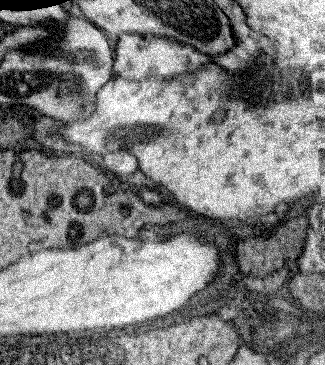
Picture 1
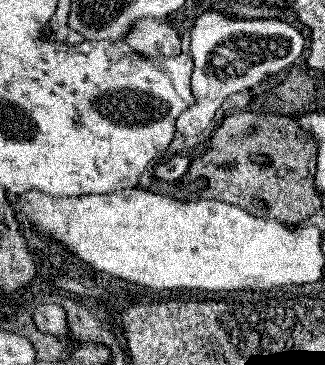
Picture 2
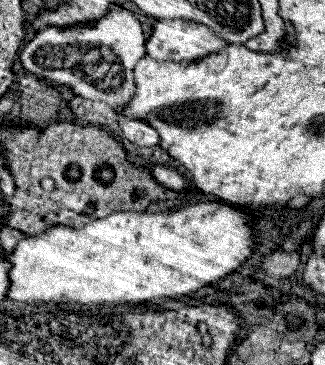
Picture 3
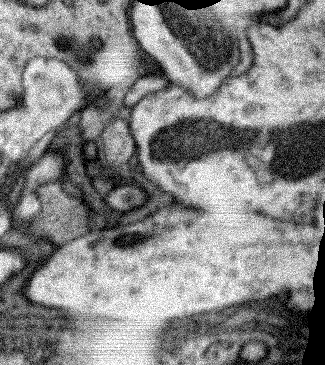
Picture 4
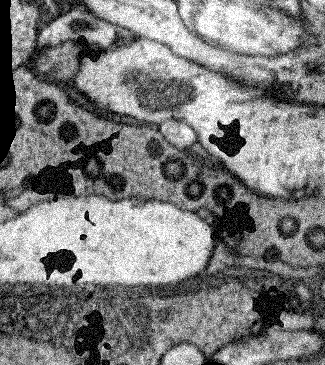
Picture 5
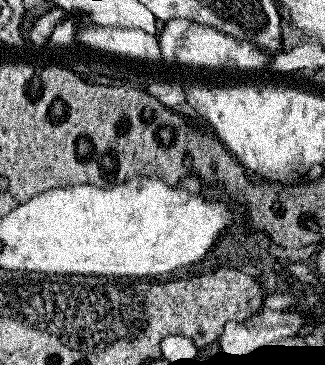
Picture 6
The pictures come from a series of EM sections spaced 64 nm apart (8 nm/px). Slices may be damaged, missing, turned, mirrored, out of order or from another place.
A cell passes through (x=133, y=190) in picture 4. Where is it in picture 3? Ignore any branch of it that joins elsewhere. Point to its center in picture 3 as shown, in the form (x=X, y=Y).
(x=168, y=178)

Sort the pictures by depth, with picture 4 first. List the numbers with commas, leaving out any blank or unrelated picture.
4, 2, 3, 1, 6, 5

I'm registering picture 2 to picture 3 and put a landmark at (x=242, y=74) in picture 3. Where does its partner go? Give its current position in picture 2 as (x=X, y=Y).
(x=88, y=70)

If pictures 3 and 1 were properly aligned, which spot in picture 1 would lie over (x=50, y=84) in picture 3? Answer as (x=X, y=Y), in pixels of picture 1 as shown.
(x=21, y=114)

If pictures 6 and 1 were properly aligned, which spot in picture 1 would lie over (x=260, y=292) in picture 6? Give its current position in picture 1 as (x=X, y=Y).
(x=240, y=333)

